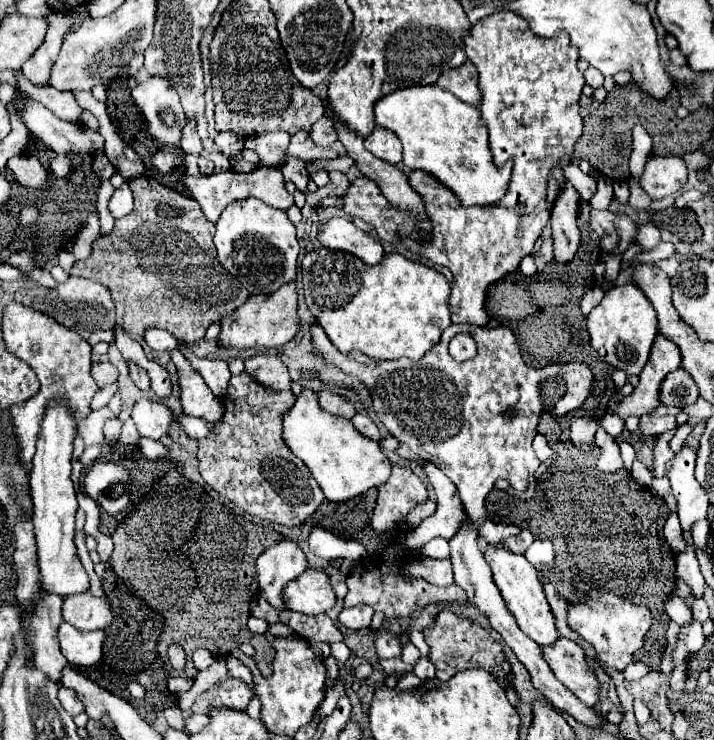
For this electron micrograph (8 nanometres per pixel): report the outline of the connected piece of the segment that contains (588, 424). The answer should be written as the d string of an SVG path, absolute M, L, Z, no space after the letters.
M574 417L570 423L570 441L582 449L582 451L590 451L594 449L594 435L598 429L598 421L596 419L588 419L588 417Z

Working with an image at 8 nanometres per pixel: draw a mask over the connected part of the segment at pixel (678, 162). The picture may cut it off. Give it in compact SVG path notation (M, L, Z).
M648 157L646 171L640 177L640 185L652 199L662 199L678 193L686 185L686 179L688 171L682 157Z

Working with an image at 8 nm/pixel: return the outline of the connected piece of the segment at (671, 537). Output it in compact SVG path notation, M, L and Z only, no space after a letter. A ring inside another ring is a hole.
M670 513L668 521L664 523L664 537L668 541L668 545L674 549L674 553L682 553L682 549L686 547L682 529L680 529L680 519L676 517L676 513Z

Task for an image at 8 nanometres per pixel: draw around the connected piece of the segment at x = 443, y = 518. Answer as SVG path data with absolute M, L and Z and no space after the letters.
M428 463L424 469L434 487L438 509L434 511L434 515L424 519L416 529L400 537L400 545L406 545L408 549L422 547L434 537L452 539L460 531L460 525L468 523L468 515L464 513L464 505L458 497L454 483L432 463Z

